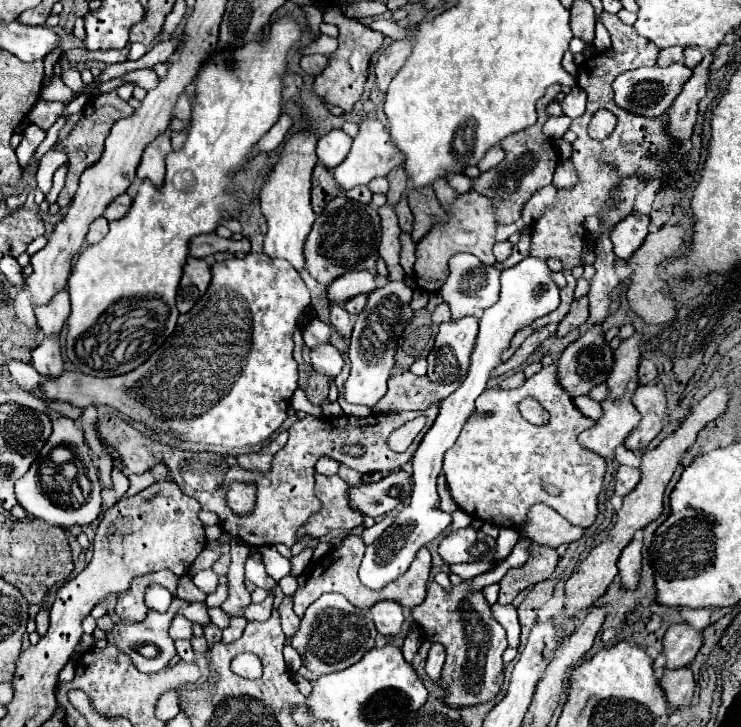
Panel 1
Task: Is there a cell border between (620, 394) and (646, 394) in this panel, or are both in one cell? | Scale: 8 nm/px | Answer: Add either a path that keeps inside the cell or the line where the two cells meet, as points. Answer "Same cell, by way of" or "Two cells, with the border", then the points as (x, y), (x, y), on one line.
Two cells, with the border (624, 445), (630, 432), (636, 428), (641, 420), (641, 414), (636, 410), (631, 401), (631, 397), (639, 385)

